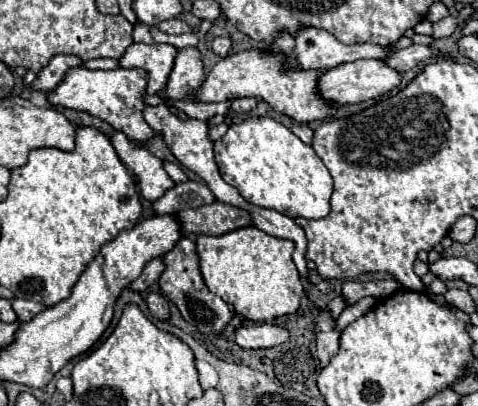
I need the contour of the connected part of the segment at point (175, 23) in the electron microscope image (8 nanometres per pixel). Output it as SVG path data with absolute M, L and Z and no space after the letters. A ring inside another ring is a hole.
M180 18L164 20L158 28L160 28L162 32L166 32L166 34L184 34L184 32L190 32L190 26L188 26L188 24L184 24Z

